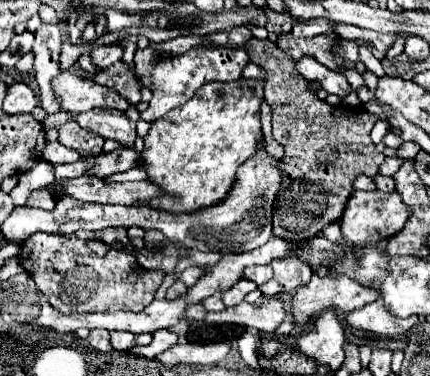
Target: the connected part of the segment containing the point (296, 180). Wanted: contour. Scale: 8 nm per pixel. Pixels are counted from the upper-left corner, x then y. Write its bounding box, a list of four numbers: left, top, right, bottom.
[247,38,385,240]

